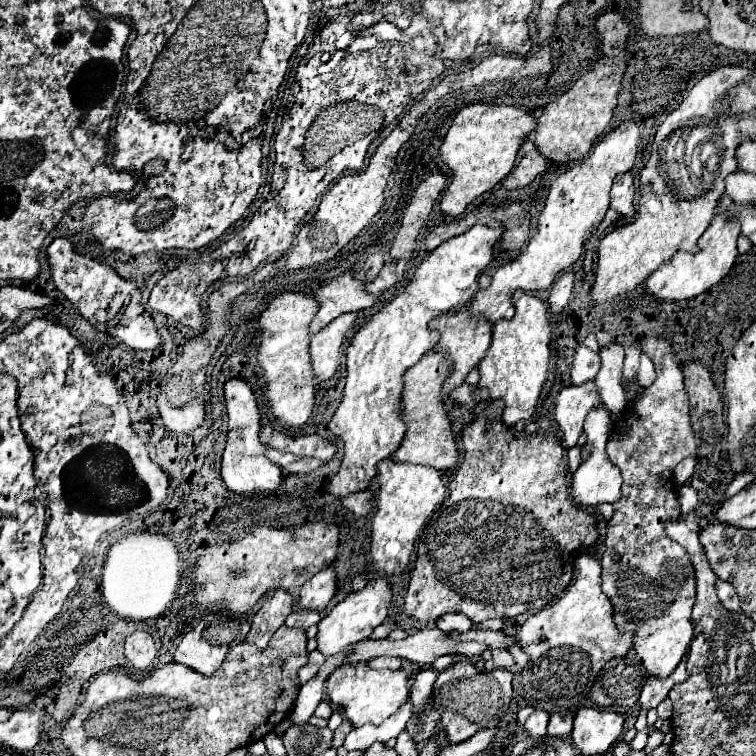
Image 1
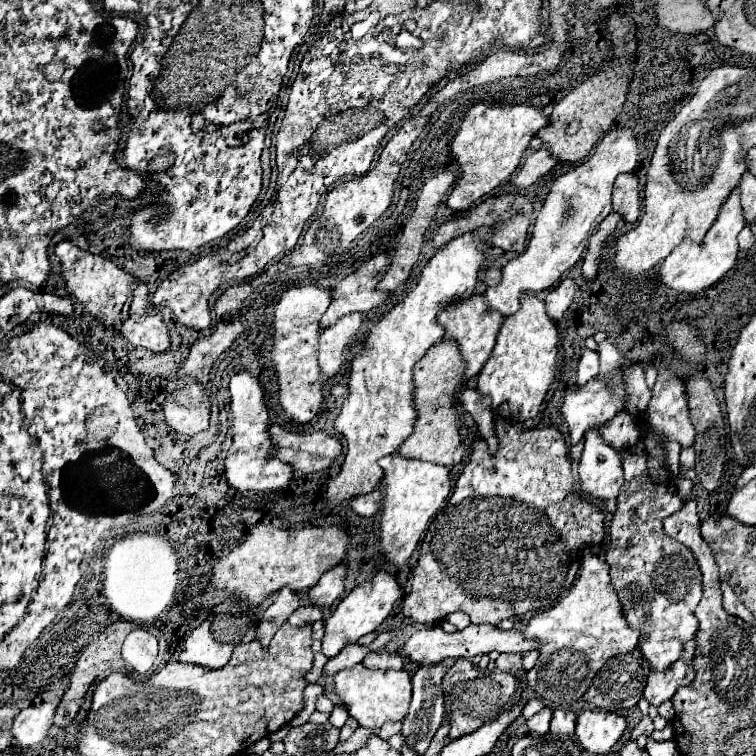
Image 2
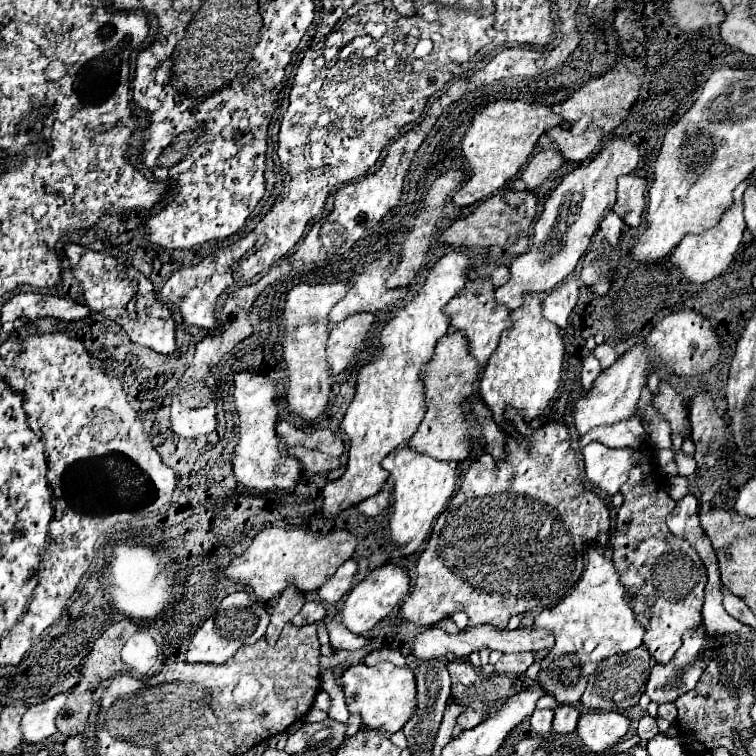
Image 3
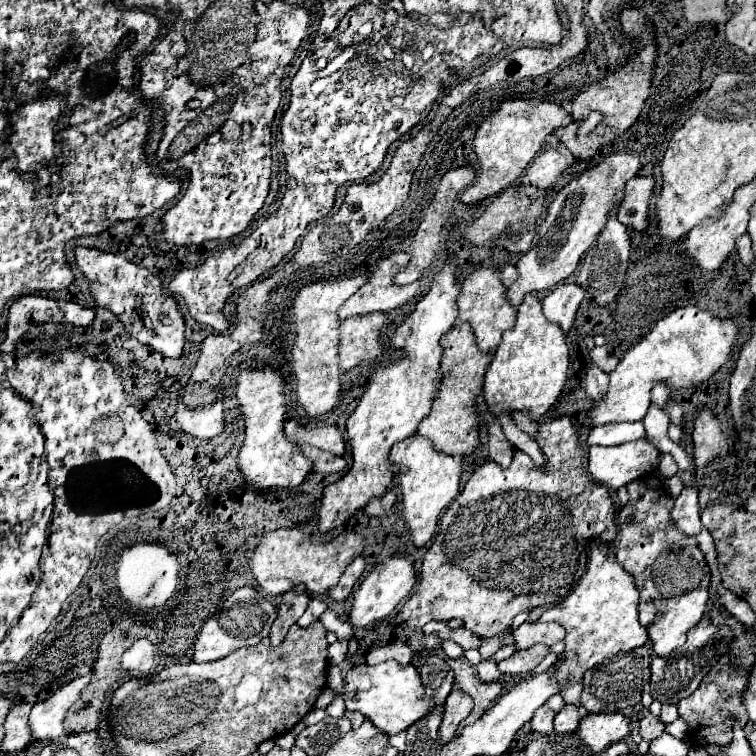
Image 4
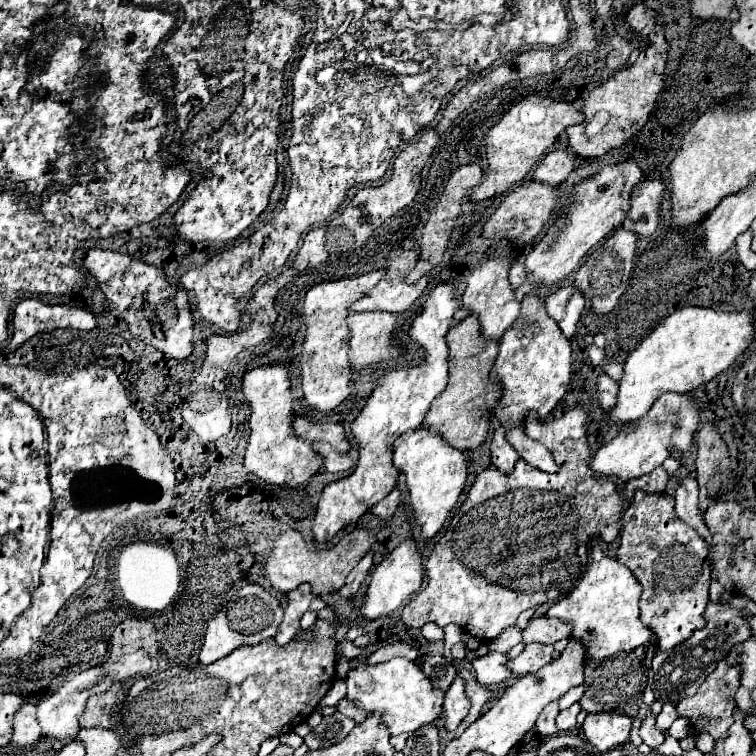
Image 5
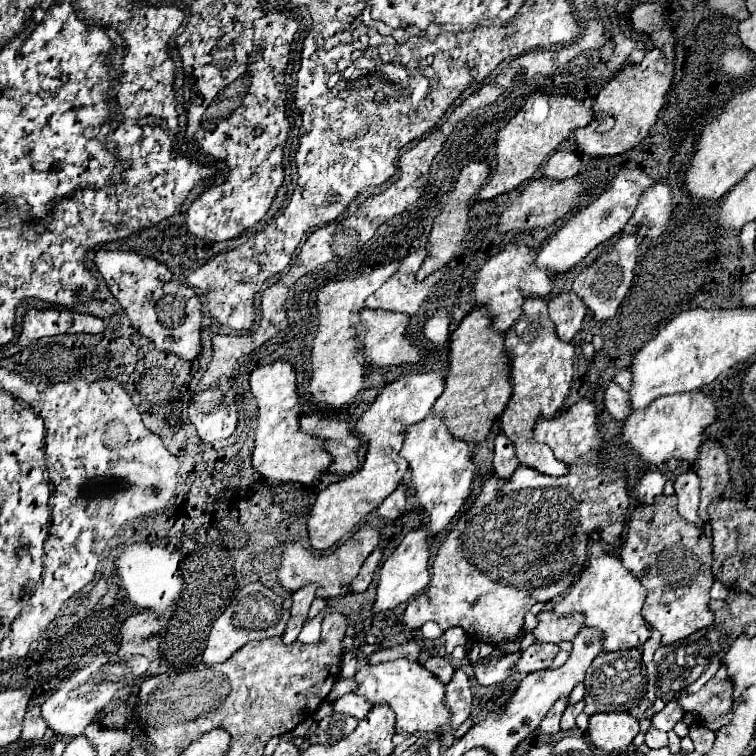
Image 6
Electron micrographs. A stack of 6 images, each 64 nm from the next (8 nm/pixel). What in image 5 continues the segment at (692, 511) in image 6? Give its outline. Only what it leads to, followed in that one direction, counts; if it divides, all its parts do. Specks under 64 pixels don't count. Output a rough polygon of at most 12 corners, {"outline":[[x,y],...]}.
{"outline":[[684,478],[674,494],[676,516],[712,548],[698,510],[698,482]]}

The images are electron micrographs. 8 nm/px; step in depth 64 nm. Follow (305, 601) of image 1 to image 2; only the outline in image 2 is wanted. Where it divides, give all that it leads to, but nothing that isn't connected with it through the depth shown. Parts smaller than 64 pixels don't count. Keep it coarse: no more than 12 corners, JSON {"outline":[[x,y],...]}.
{"outline":[[344,564],[306,592],[308,604],[332,606],[344,592]]}

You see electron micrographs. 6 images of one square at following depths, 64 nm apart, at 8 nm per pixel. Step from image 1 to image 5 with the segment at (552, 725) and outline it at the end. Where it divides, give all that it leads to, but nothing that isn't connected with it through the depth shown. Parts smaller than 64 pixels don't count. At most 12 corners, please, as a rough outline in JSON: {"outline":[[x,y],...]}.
{"outline":[[572,704],[556,718],[560,732],[574,732],[578,728],[576,716],[580,704]]}

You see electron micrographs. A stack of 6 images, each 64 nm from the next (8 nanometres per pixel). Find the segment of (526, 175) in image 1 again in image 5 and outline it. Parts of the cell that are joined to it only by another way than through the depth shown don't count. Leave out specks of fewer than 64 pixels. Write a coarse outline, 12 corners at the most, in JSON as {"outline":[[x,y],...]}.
{"outline":[[552,150],[530,178],[558,186],[574,170],[572,154]]}

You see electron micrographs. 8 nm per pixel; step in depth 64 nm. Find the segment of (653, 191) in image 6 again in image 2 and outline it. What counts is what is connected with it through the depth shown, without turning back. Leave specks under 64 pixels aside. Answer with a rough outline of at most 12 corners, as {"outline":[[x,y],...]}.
{"outline":[[616,178],[612,210],[628,222],[640,216],[640,182]]}

